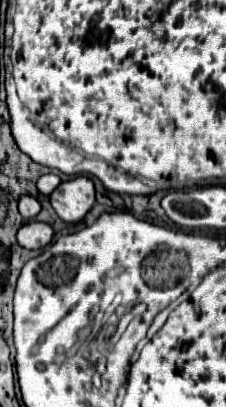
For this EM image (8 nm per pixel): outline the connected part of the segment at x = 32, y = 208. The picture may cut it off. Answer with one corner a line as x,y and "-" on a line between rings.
24,194
18,202
18,208
20,208
20,214
26,218
26,220
32,220
38,212
40,212
40,202
34,198
34,196
28,196

